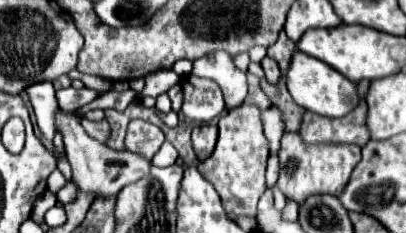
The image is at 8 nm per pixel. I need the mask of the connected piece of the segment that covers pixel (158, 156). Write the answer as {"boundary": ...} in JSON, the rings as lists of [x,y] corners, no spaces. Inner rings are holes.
{"boundary":[[[164,142],[164,144],[160,146],[160,150],[154,154],[152,164],[154,164],[154,166],[172,166],[172,164],[176,162],[176,158],[178,158],[176,148],[174,148],[170,142]]]}

